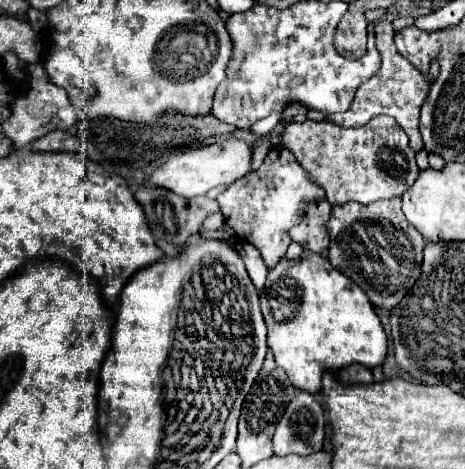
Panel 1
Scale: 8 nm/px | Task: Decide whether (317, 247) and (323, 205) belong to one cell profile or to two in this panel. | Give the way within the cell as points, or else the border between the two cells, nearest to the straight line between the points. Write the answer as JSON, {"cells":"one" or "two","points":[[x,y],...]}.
{"cells":"one","points":[[319,213]]}

